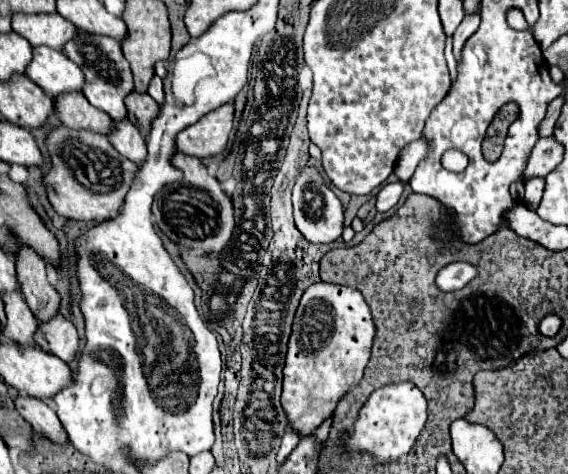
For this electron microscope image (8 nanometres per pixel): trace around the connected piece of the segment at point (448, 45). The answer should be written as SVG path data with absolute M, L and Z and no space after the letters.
M447 37L445 42L445 58L449 69L451 81L453 82L457 77L457 62L453 54L452 37Z

